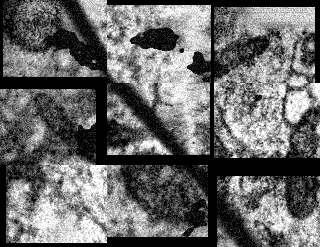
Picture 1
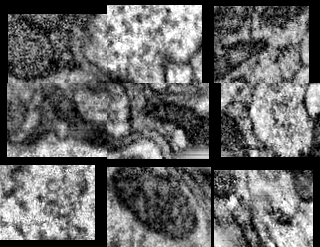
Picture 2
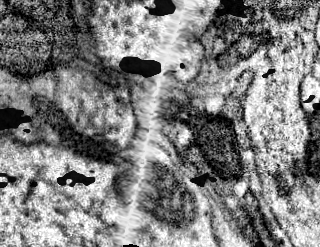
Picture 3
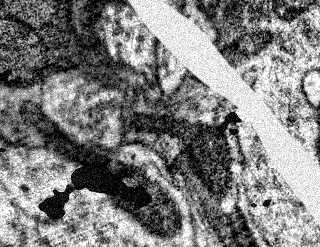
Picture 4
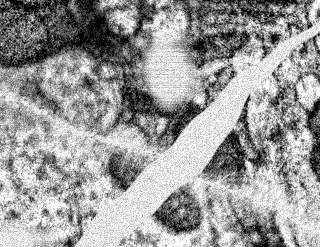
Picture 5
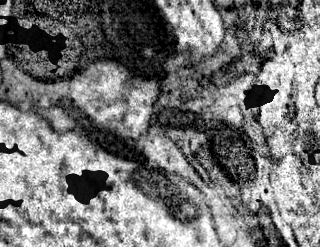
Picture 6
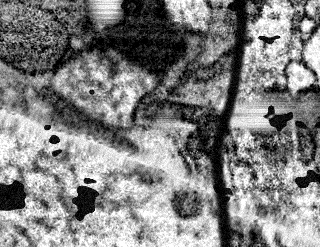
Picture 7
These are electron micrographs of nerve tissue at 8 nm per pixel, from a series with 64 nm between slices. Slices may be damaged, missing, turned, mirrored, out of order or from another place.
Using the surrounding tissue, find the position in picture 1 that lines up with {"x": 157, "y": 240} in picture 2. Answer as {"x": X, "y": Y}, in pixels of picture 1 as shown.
{"x": 171, "y": 223}

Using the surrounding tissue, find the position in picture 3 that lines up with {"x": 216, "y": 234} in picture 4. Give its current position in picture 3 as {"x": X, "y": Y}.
{"x": 231, "y": 215}

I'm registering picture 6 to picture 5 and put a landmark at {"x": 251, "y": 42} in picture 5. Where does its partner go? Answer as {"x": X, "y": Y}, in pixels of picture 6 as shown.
{"x": 280, "y": 56}

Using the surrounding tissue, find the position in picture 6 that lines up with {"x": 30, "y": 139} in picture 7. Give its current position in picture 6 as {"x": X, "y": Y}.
{"x": 34, "y": 145}

